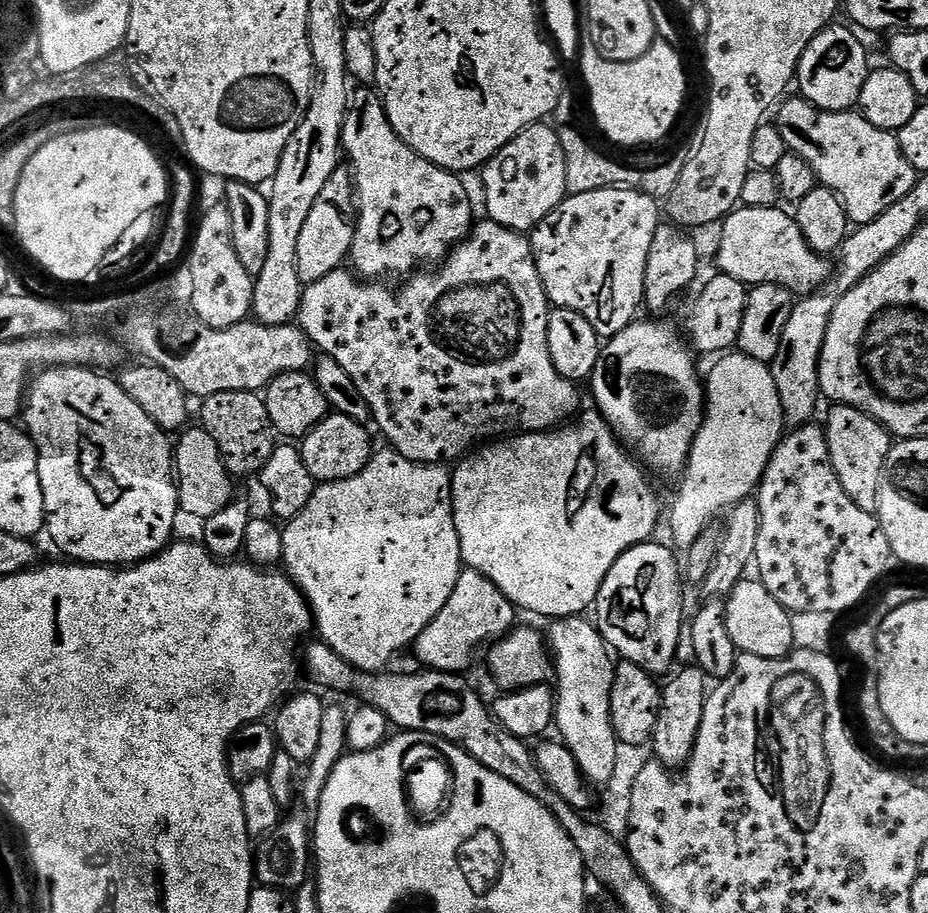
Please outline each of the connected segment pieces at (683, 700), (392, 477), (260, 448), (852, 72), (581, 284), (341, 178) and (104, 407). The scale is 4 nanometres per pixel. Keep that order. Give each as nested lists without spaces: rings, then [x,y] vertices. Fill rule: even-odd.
[[[691,667],[682,669],[677,676],[669,675],[668,685],[665,683],[662,688],[660,713],[654,726],[650,748],[656,751],[655,759],[667,766],[684,766],[691,758],[692,751],[696,748],[698,730],[702,726],[704,705],[707,704],[710,695],[709,677],[705,676],[700,667]]]
[[[377,451],[367,466],[354,478],[317,483],[312,489],[310,502],[306,502],[302,511],[293,520],[287,521],[282,528],[284,534],[282,564],[283,567],[288,567],[287,575],[302,593],[306,604],[308,600],[309,606],[312,607],[312,616],[316,619],[317,630],[320,631],[319,639],[333,648],[347,664],[352,664],[362,672],[376,672],[383,669],[380,667],[399,648],[404,648],[407,644],[409,647],[416,637],[422,634],[424,627],[440,613],[442,606],[446,606],[462,571],[460,535],[452,513],[452,472],[444,466],[415,464],[407,460],[401,452],[387,451]]]
[[[223,392],[207,397],[201,404],[204,405],[200,408],[199,423],[214,438],[228,475],[255,477],[266,466],[274,447],[274,432],[264,396],[255,392]]]
[[[839,22],[822,29],[806,46],[796,71],[799,95],[822,112],[847,112],[855,109],[860,102],[862,86],[870,71],[868,52],[855,36],[851,27],[843,28]]]
[[[607,188],[606,190],[590,190],[590,194],[578,194],[577,196],[565,196],[564,201],[549,214],[541,224],[536,225],[530,233],[532,253],[538,266],[538,274],[542,278],[544,293],[548,295],[549,305],[558,308],[569,308],[586,318],[590,326],[594,326],[596,335],[601,338],[617,336],[620,331],[628,327],[637,319],[636,311],[642,308],[644,298],[644,283],[646,282],[646,258],[650,258],[650,242],[654,242],[654,234],[662,222],[662,208],[658,205],[657,197],[647,196],[645,192],[639,192],[637,188]]]
[[[338,167],[330,182],[322,186],[322,194],[318,194],[318,202],[314,202],[314,210],[310,210],[310,215],[302,226],[302,235],[298,237],[296,253],[301,285],[307,286],[318,282],[318,278],[326,278],[326,274],[337,271],[343,265],[340,263],[349,259],[356,233],[357,215],[352,173],[347,167]]]
[[[57,366],[45,368],[37,376],[40,377],[37,380],[35,377],[31,381],[26,392],[26,407],[22,412],[22,424],[28,435],[32,437],[32,443],[36,445],[36,452],[40,456],[38,474],[44,495],[46,536],[48,532],[49,538],[68,555],[65,557],[69,561],[81,564],[135,566],[142,560],[157,556],[159,552],[168,547],[173,539],[172,531],[176,528],[176,516],[178,517],[180,512],[180,490],[174,475],[174,444],[169,433],[159,428],[150,418],[150,414],[146,414],[146,410],[142,410],[142,406],[138,406],[138,402],[134,402],[134,398],[130,398],[126,390],[122,390],[119,379],[112,377],[111,380],[103,371],[75,366]]]

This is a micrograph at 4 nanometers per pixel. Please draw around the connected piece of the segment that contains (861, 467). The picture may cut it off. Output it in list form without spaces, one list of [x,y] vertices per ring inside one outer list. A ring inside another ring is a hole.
[[[832,404],[829,409],[828,417],[822,421],[822,427],[825,436],[828,437],[833,468],[836,469],[845,490],[852,495],[853,500],[875,501],[876,490],[888,459],[890,433],[883,424],[856,408],[849,408],[847,404]]]

